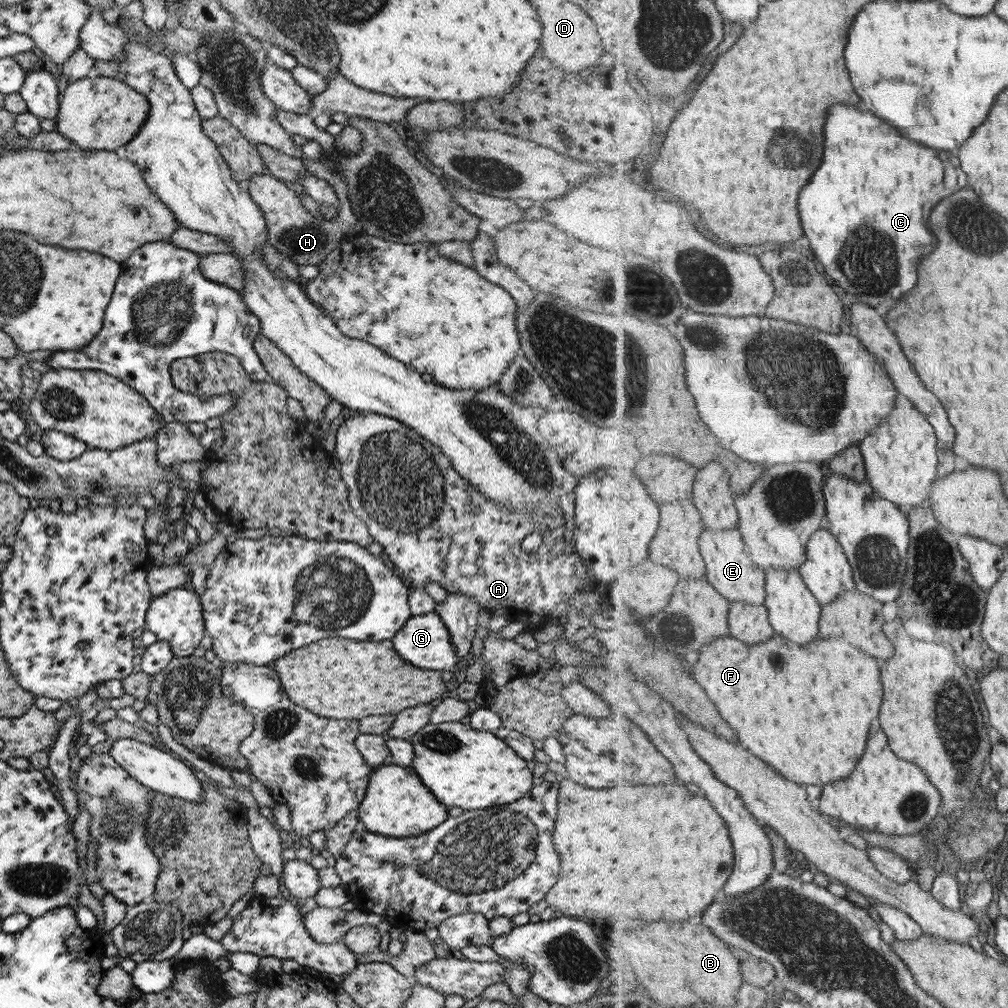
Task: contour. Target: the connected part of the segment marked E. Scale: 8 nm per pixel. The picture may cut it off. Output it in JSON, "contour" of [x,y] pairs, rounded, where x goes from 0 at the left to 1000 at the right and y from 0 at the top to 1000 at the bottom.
{"contour":[[[699,526],[695,534],[695,546],[701,554],[701,573],[707,577],[707,581],[723,594],[724,597],[739,596],[748,600],[759,600],[760,566],[746,554],[744,546],[741,546],[735,528],[729,526],[713,526],[705,528]]]}

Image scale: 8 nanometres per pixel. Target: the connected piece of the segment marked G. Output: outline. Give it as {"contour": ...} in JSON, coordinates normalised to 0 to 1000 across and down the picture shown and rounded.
{"contour":[[[432,607],[424,609],[408,610],[405,615],[398,621],[388,635],[392,647],[406,659],[422,665],[435,665],[443,667],[451,663],[453,653],[449,642],[446,638],[444,625],[437,615],[437,611]]]}

